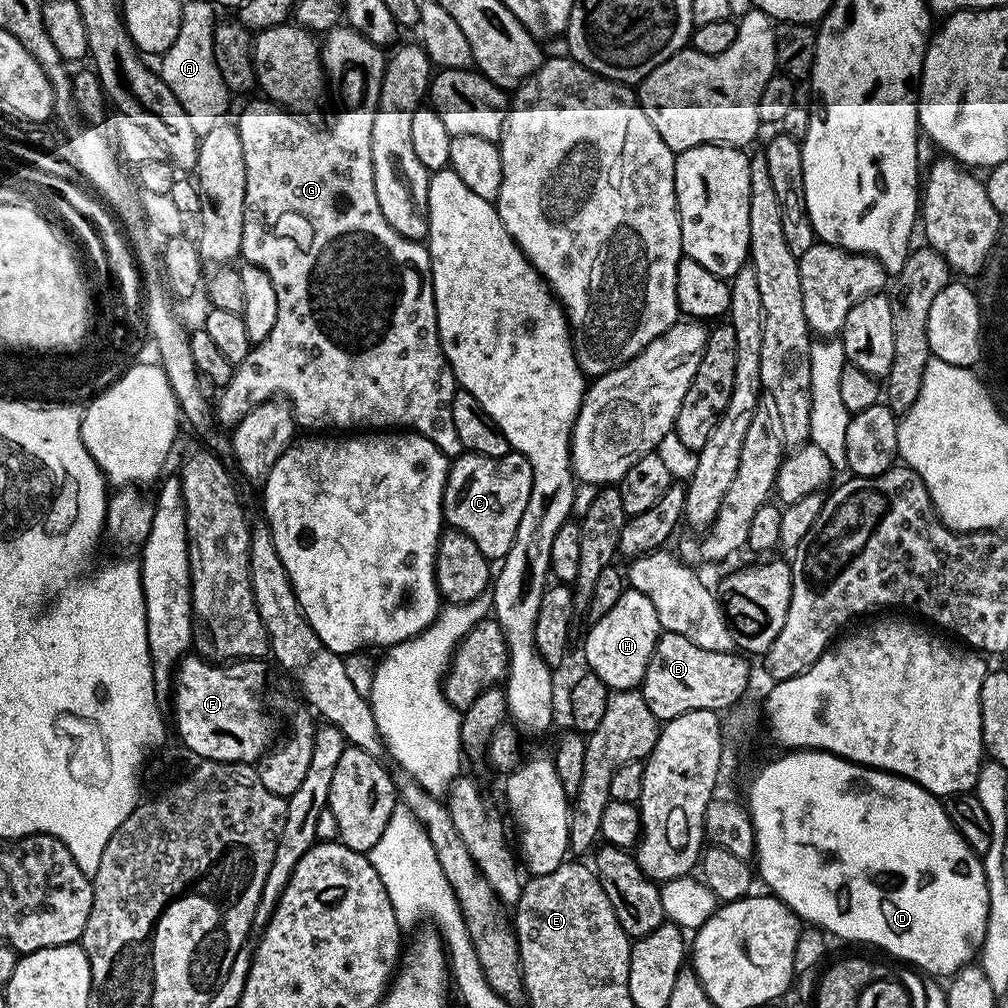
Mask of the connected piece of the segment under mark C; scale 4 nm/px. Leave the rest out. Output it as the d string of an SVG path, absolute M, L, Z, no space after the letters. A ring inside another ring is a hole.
M510 450L504 456L499 456L498 458L480 456L477 452L464 452L451 461L448 469L448 477L446 478L446 486L444 487L444 519L451 527L457 528L462 534L474 538L478 550L482 550L482 554L489 562L499 562L503 560L504 555L510 550L510 546L514 542L514 534L518 534L518 522L522 522L522 514L526 514L526 502L530 502L531 493L532 467L526 457L521 456L519 452Z

